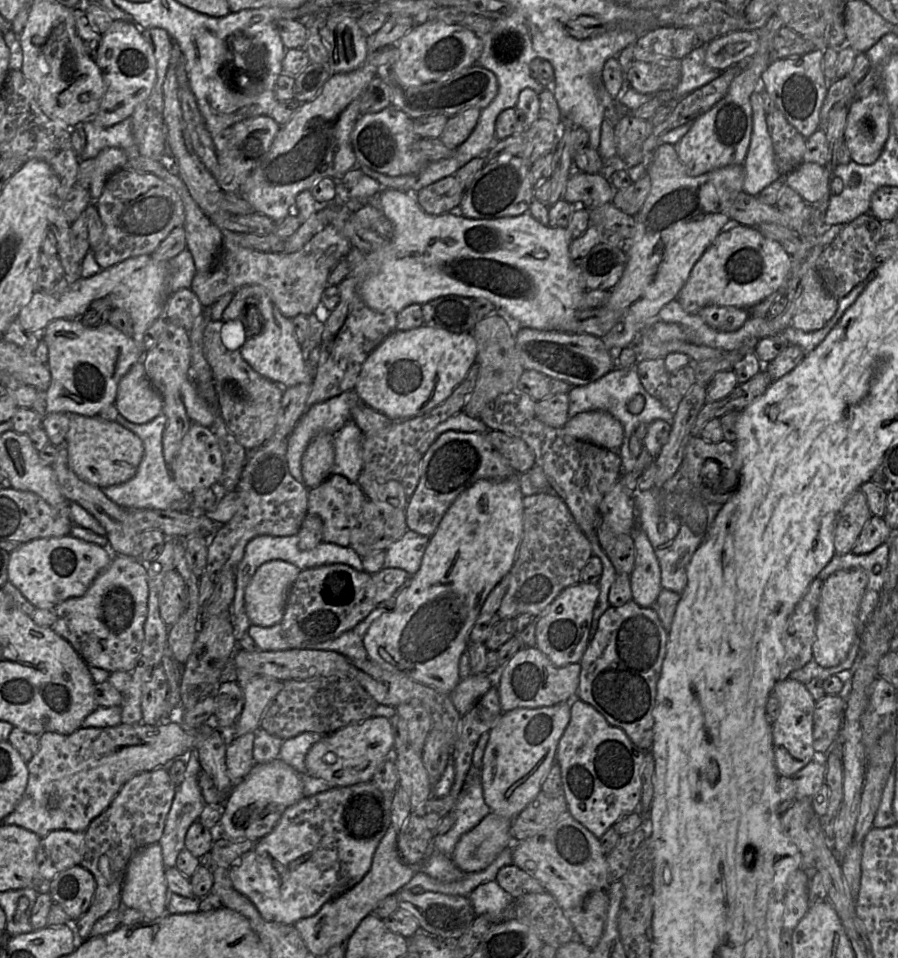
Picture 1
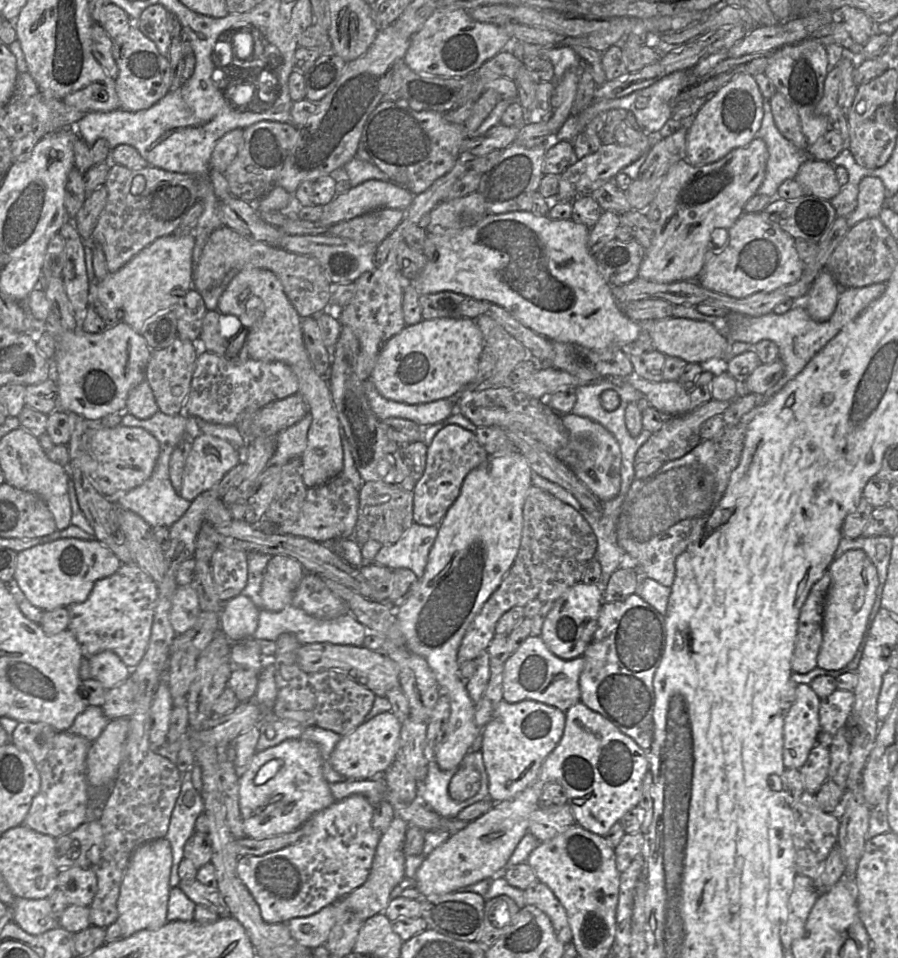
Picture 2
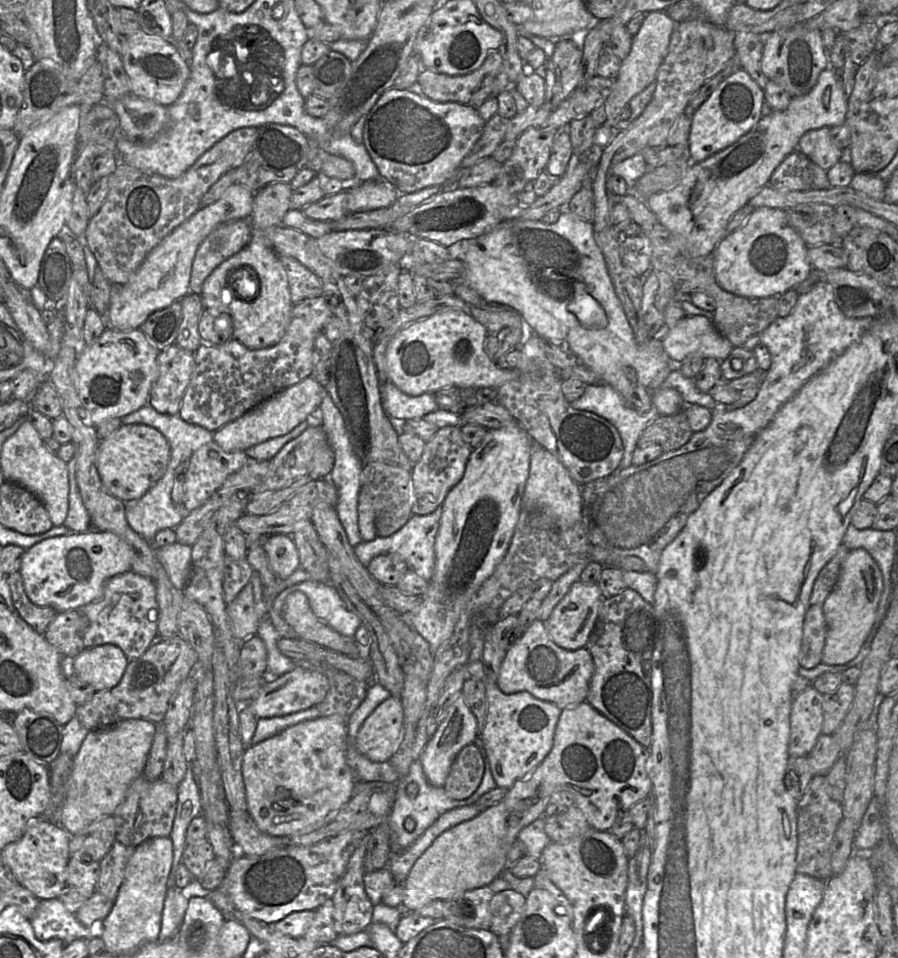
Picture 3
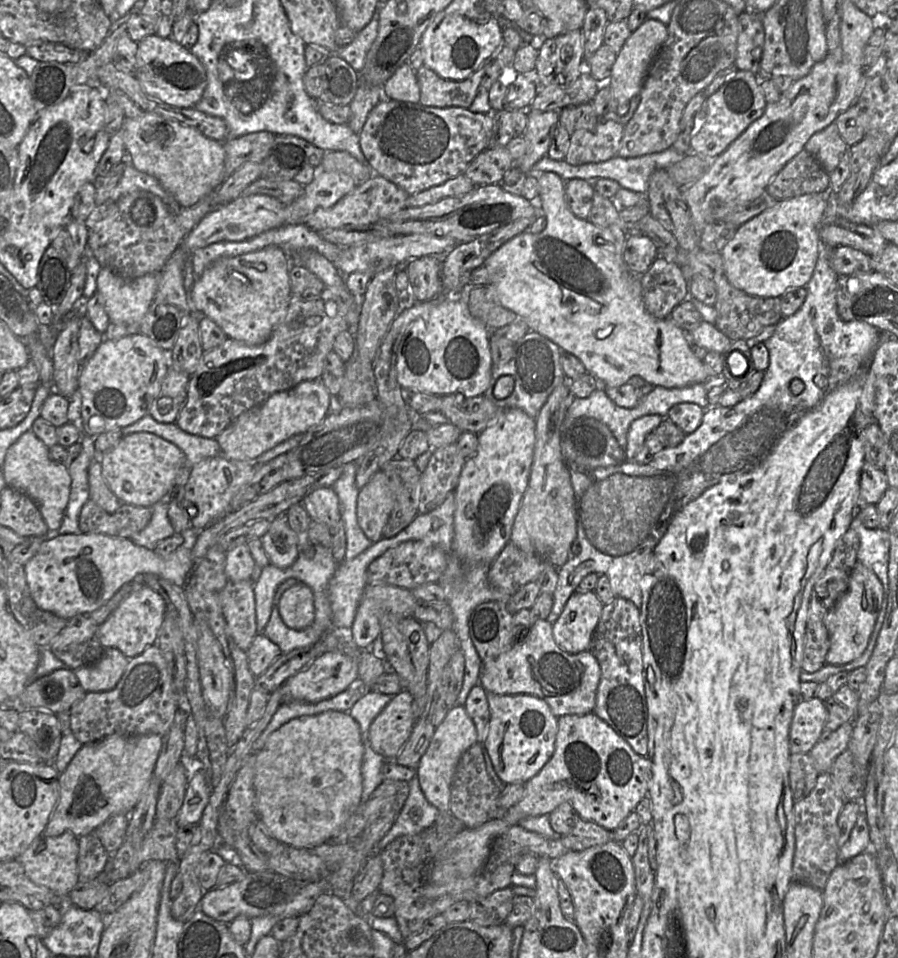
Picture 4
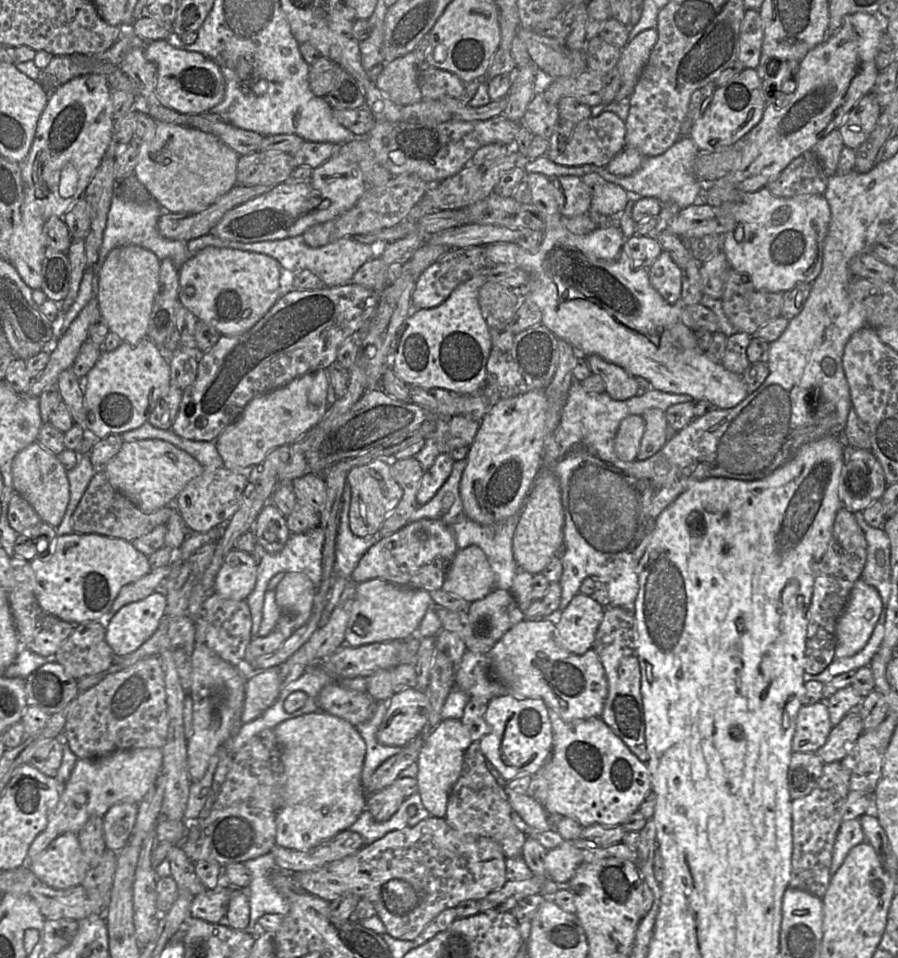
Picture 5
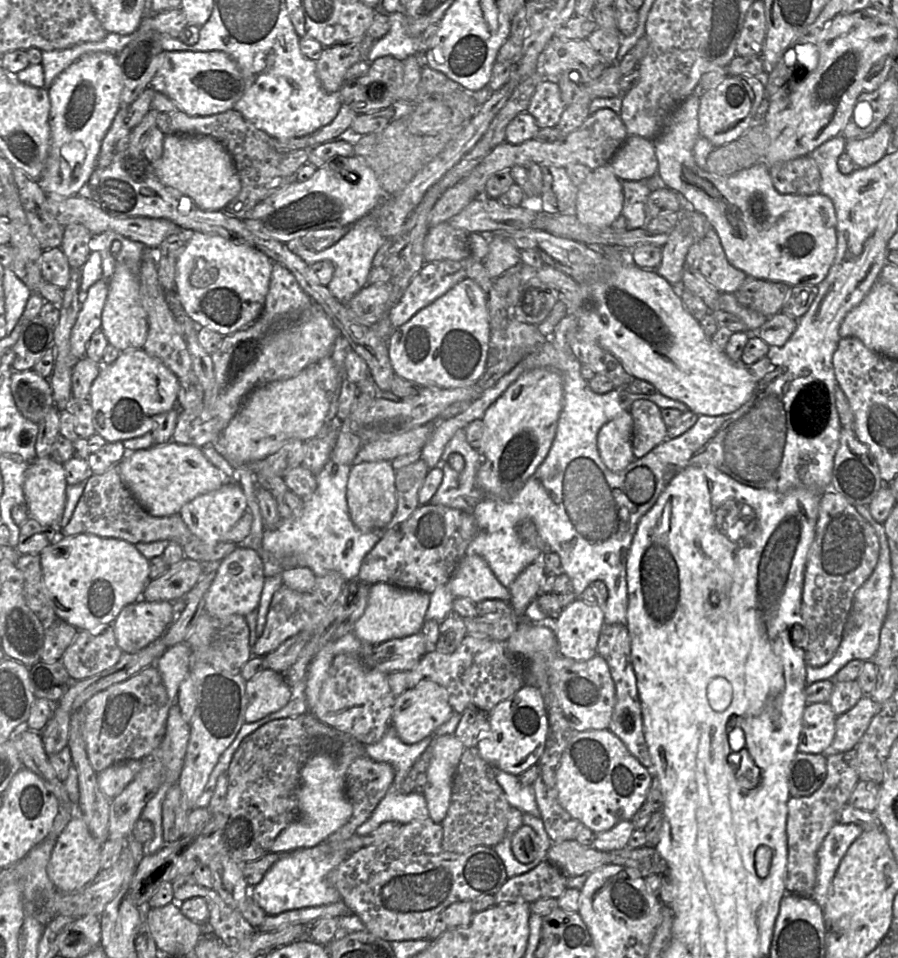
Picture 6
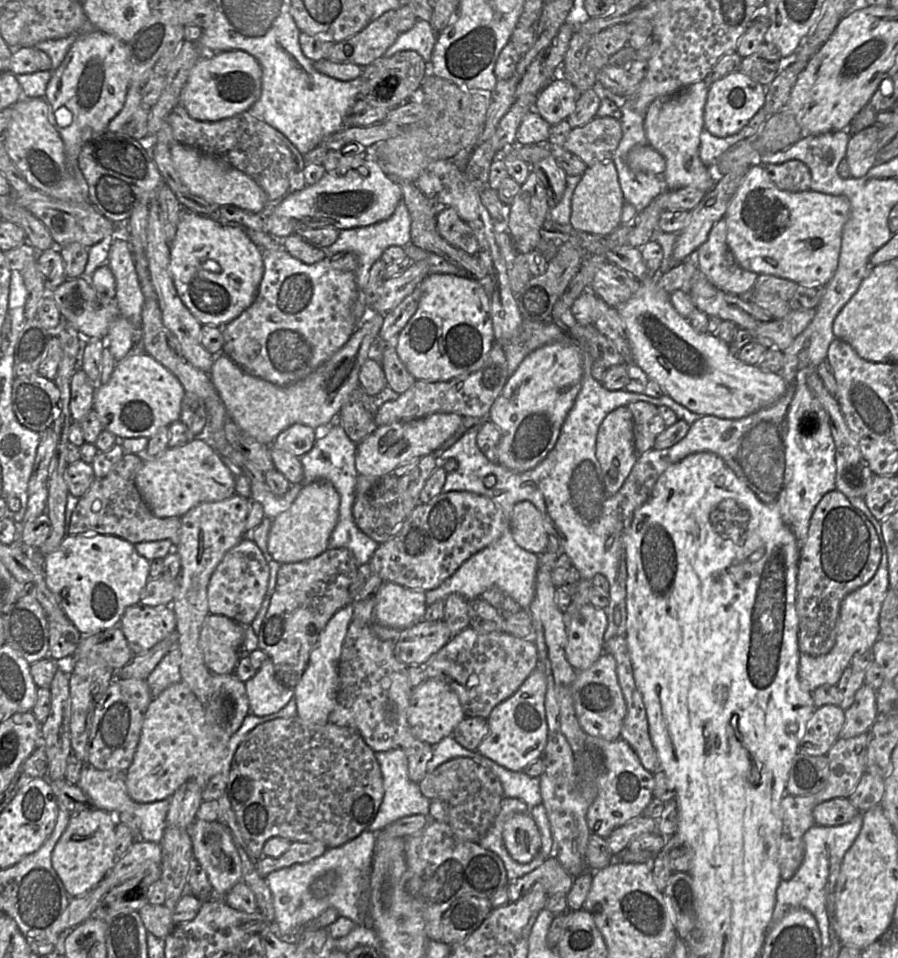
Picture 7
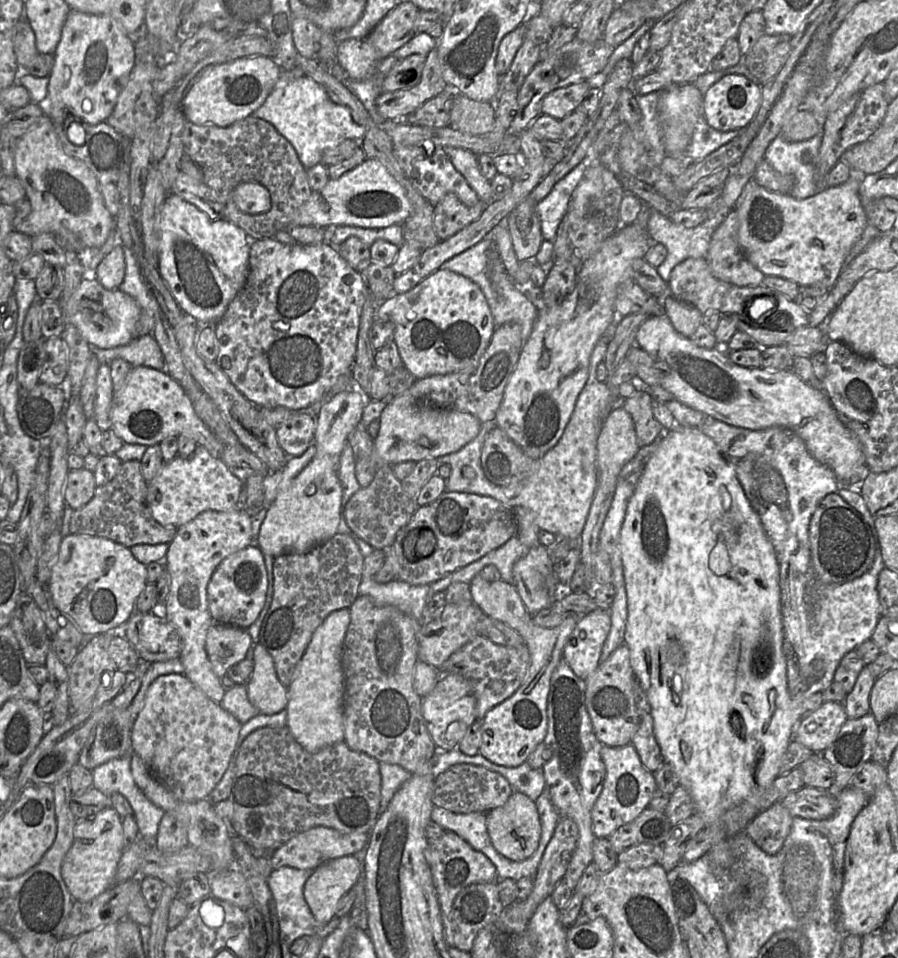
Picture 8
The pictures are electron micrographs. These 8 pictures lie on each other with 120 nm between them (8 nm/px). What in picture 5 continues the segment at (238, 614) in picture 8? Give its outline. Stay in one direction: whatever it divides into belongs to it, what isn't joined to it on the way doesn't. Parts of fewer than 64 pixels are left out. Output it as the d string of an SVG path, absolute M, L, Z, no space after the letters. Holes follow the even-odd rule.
M233 549L216 576L213 591L226 599L246 600L256 585L257 569L251 554Z

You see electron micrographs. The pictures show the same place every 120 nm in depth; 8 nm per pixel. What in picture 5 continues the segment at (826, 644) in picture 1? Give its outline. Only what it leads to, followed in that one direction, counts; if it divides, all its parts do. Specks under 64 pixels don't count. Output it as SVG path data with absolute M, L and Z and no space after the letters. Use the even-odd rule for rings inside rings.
M858 579L837 621L835 658L851 657L862 650L879 620L882 600L878 590Z

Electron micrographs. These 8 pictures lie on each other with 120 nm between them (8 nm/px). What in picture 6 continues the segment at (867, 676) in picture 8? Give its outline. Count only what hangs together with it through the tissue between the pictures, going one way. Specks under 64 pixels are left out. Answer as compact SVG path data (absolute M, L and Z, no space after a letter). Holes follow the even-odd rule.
M864 695L853 708L837 716L834 740L823 754L827 757L856 748L879 710L880 704Z

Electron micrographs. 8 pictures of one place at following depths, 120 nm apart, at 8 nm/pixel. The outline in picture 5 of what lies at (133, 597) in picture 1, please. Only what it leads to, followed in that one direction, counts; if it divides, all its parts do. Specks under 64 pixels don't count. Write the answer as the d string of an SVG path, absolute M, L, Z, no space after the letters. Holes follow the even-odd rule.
M154 592L121 607L106 621L105 639L116 658L135 652L156 631L166 608L166 596Z

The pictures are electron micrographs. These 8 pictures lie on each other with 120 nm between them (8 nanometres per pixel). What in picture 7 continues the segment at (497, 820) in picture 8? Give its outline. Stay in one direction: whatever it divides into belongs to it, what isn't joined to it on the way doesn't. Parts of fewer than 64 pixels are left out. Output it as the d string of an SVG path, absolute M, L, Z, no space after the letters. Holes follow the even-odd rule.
M529 812L509 817L503 826L502 836L510 856L521 864L531 862L541 848L540 832Z

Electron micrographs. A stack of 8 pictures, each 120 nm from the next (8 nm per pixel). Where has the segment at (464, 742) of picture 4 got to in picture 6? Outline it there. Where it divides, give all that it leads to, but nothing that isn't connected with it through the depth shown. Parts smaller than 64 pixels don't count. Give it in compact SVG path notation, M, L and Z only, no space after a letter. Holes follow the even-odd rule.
M454 734L438 736L430 746L432 756L426 770L428 781L424 796L429 817L436 823L442 823L450 804L453 778L465 747Z

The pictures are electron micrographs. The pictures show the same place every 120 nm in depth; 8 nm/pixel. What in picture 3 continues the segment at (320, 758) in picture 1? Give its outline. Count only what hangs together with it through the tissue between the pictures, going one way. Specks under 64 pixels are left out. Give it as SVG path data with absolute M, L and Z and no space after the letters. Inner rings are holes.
M389 697L366 719L356 737L356 748L371 762L389 762L404 736L400 697Z

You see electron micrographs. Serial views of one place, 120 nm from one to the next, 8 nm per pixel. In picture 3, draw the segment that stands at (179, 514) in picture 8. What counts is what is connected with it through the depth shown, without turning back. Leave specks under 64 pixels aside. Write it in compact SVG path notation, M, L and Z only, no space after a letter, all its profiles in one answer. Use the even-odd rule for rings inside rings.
M144 424L121 425L99 441L97 470L105 490L126 503L141 498L165 474L171 448L155 428Z

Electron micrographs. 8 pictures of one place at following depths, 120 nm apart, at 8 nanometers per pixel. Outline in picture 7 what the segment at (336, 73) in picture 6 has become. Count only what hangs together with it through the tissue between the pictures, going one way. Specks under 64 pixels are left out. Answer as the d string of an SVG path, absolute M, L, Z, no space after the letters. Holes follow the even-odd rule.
M389 10L369 22L360 32L334 43L327 59L336 63L352 63L364 68L382 57L399 33L394 26L395 11Z

